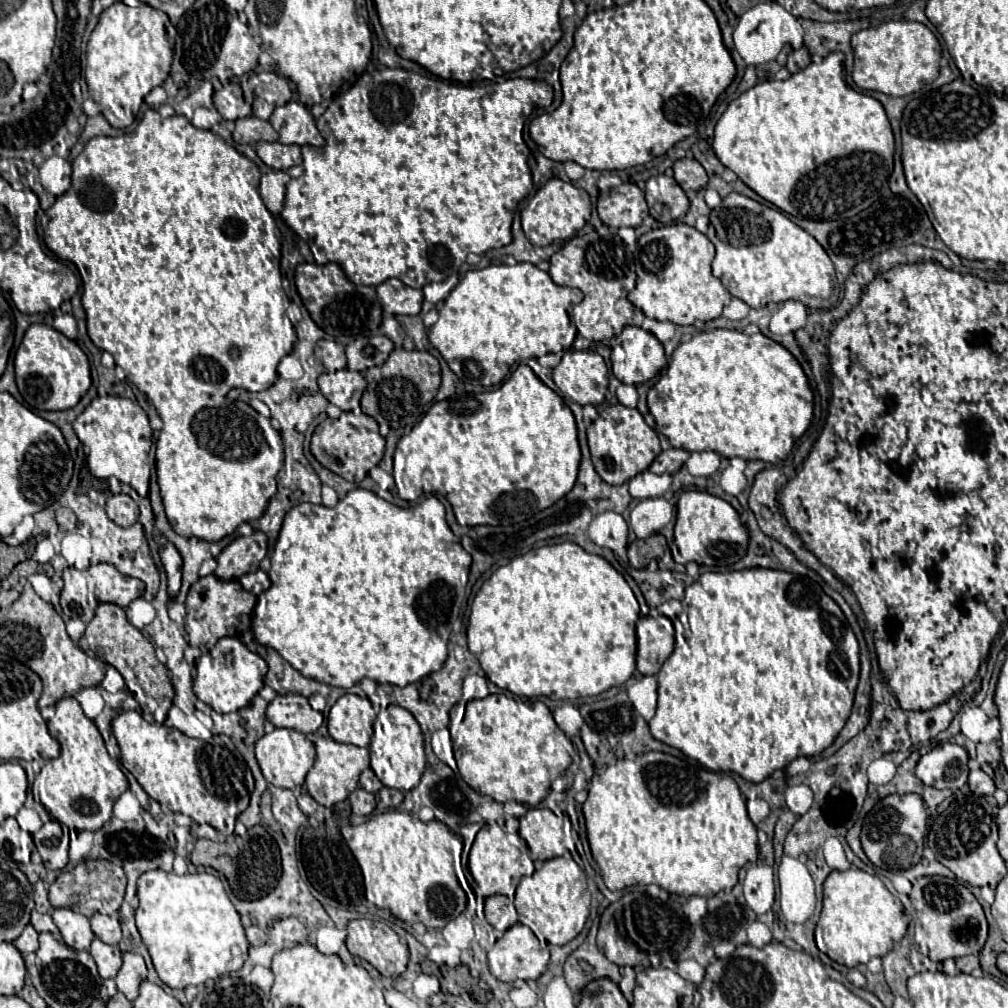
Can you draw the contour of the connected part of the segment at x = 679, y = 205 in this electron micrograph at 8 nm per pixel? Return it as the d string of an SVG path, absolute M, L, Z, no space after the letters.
M669 175L651 177L645 183L645 197L651 217L661 223L673 223L681 219L689 209L689 199L685 191Z

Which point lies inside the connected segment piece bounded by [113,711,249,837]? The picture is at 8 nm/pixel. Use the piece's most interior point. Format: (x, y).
(205, 780)

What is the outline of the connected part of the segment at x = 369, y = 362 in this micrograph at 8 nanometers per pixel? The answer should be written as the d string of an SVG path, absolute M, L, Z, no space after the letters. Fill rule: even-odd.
M357 337L345 347L347 367L359 373L375 365L381 367L391 351L393 341L389 337Z

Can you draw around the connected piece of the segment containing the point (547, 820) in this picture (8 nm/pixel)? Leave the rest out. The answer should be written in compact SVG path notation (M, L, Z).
M533 807L519 821L519 835L527 841L533 861L547 861L565 853L563 821L551 809Z

